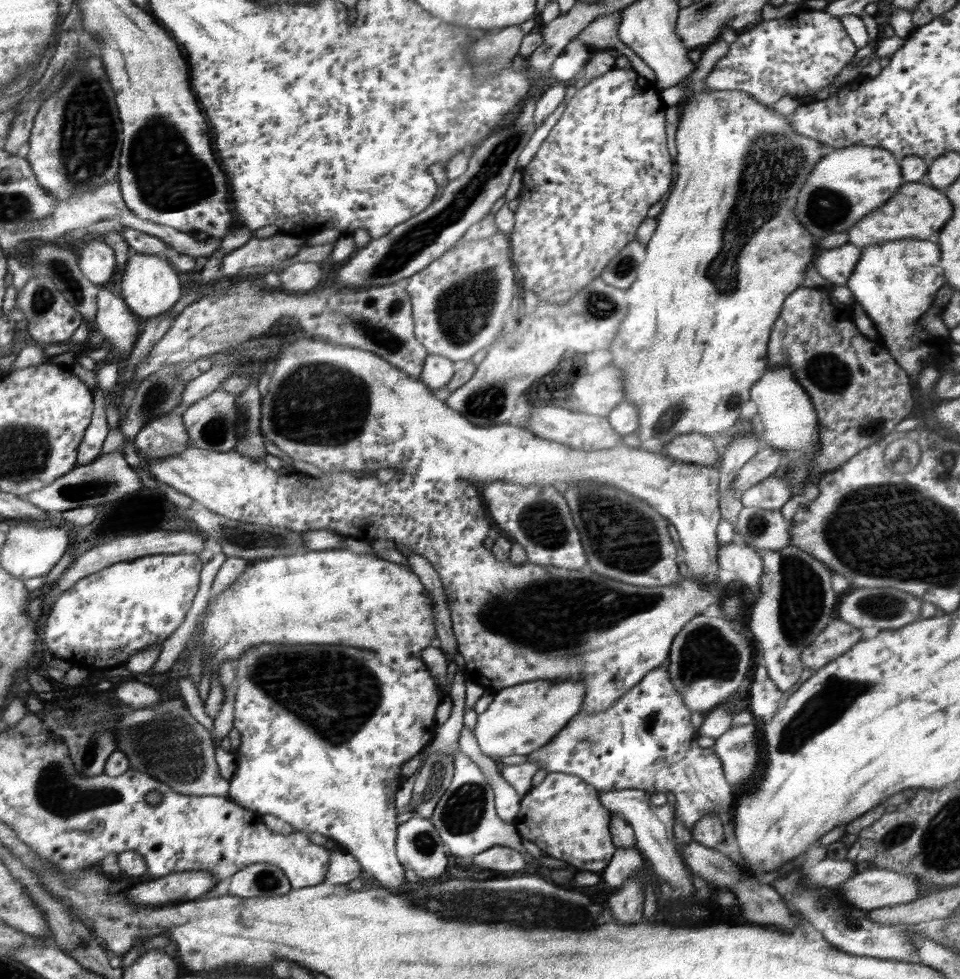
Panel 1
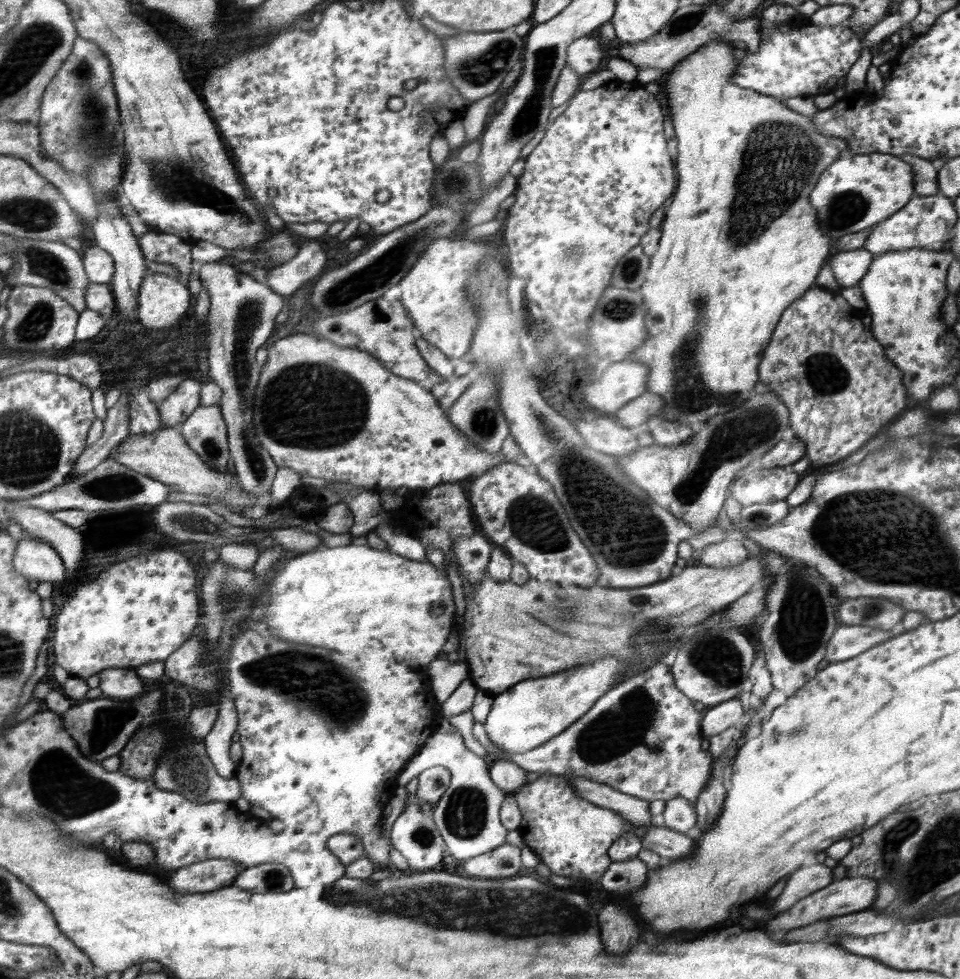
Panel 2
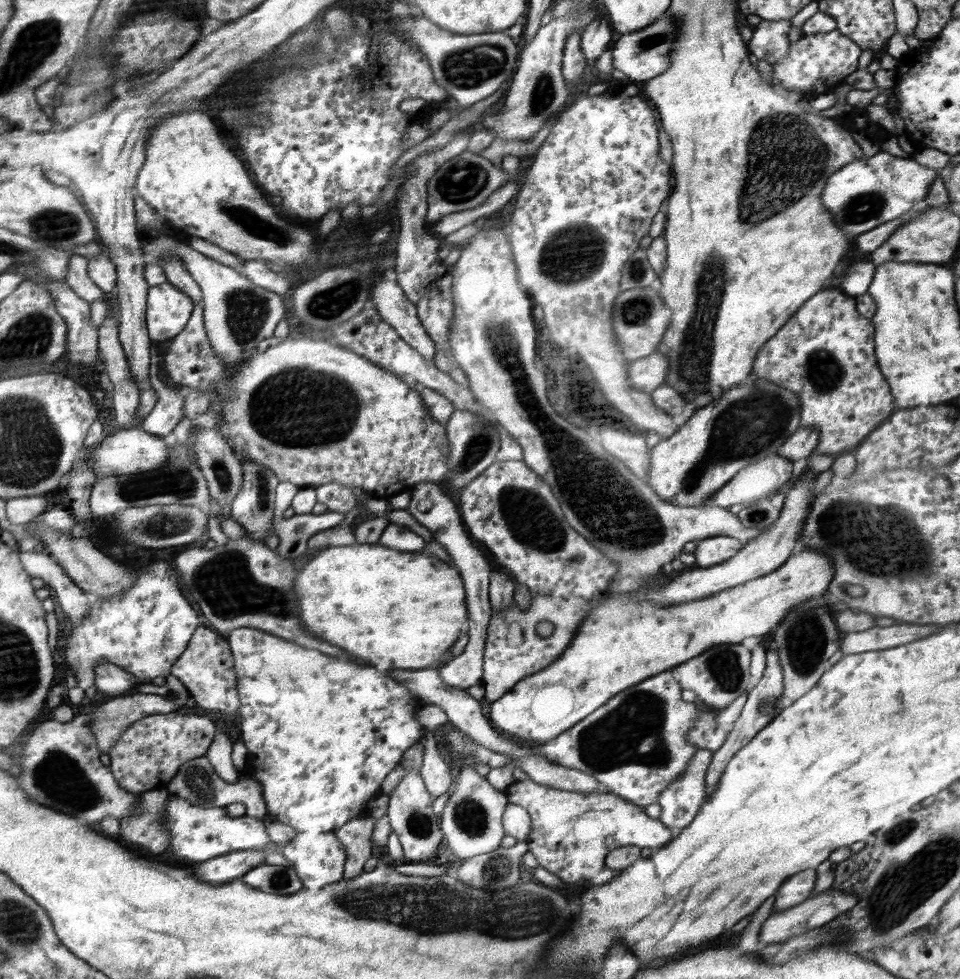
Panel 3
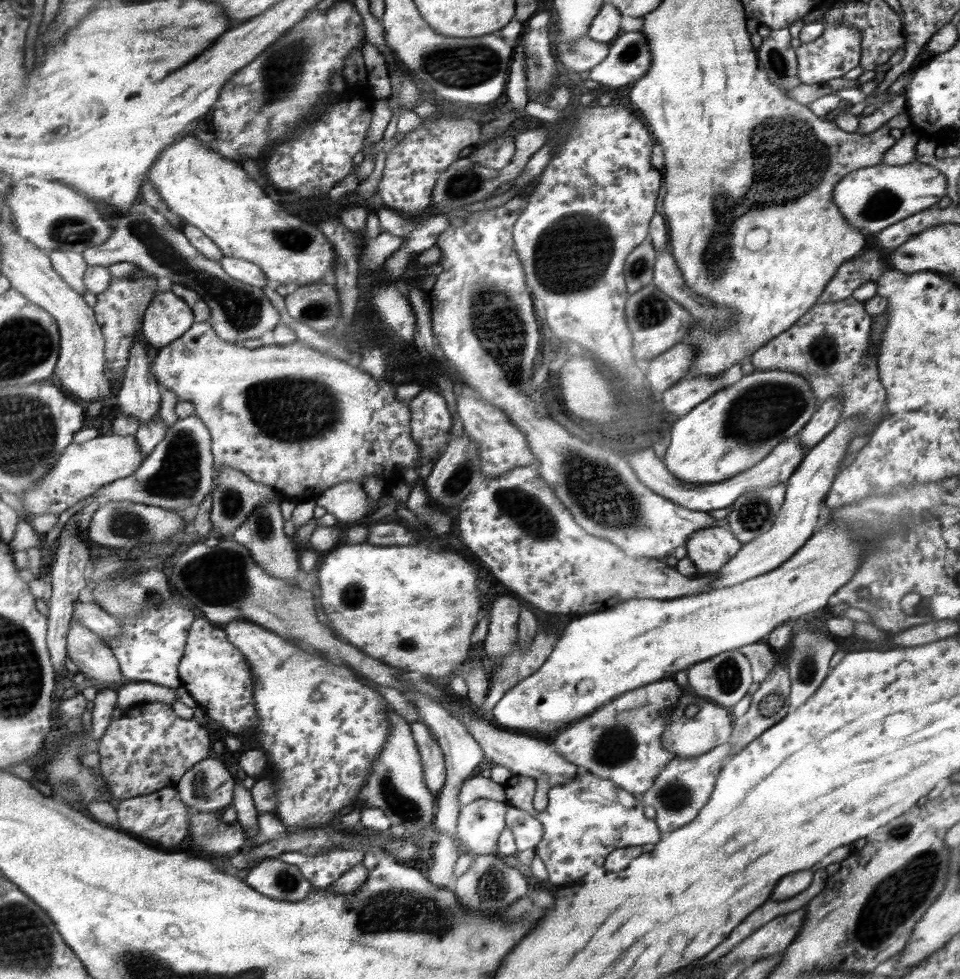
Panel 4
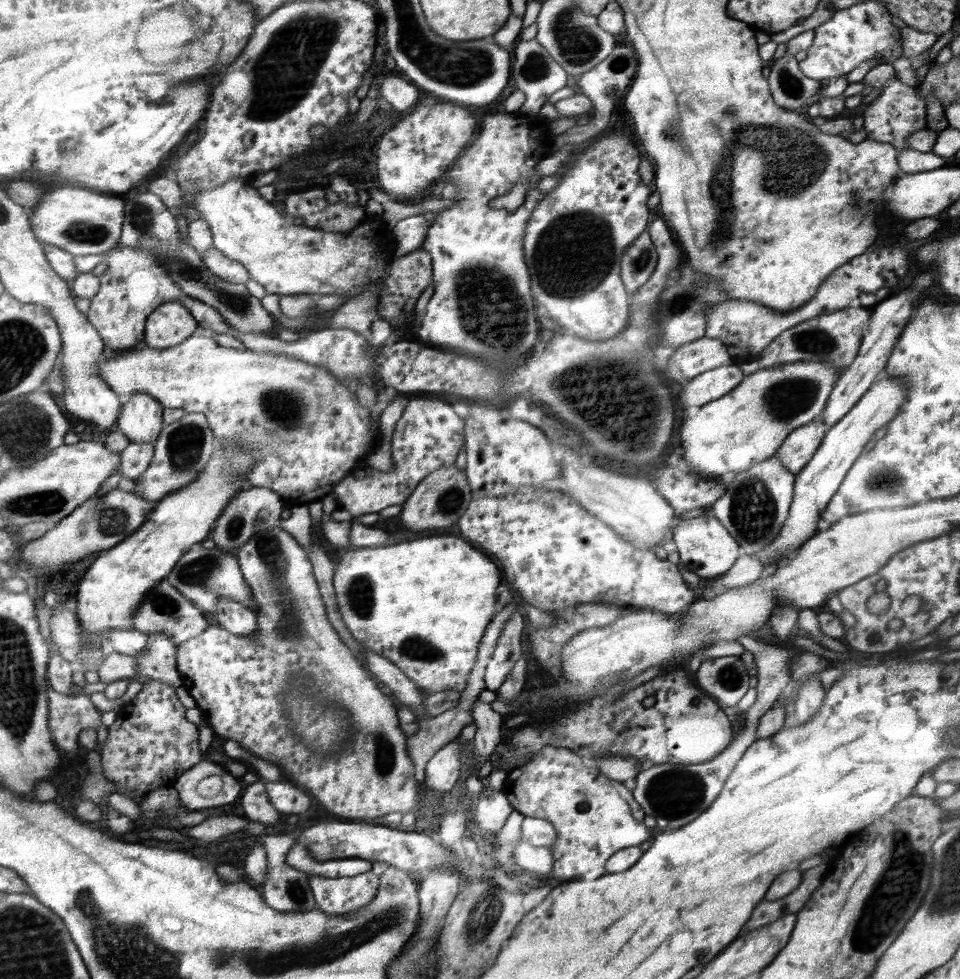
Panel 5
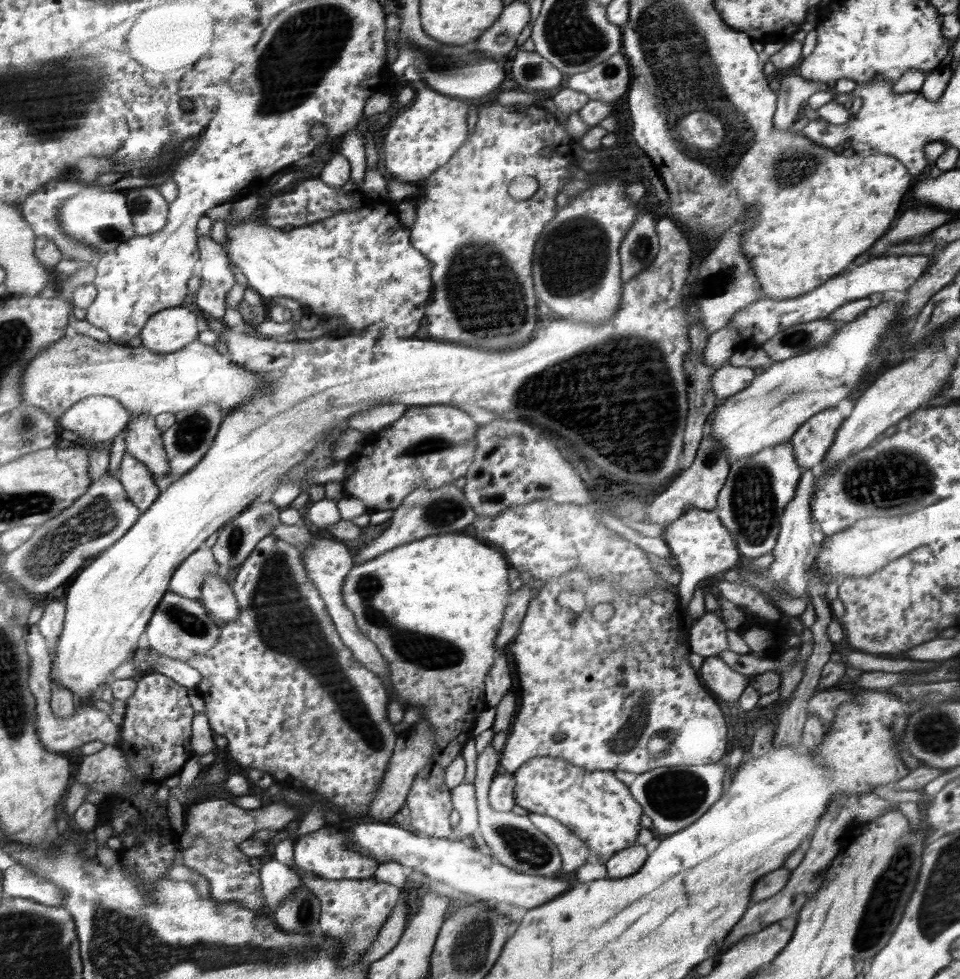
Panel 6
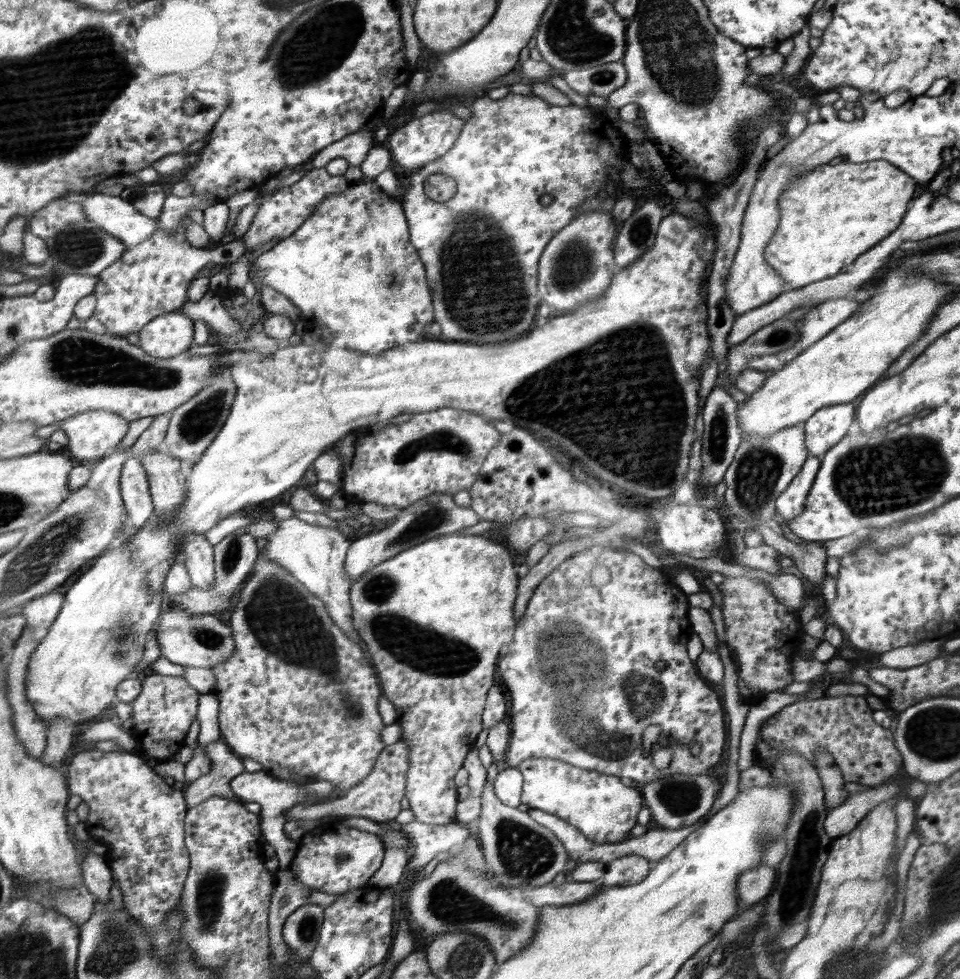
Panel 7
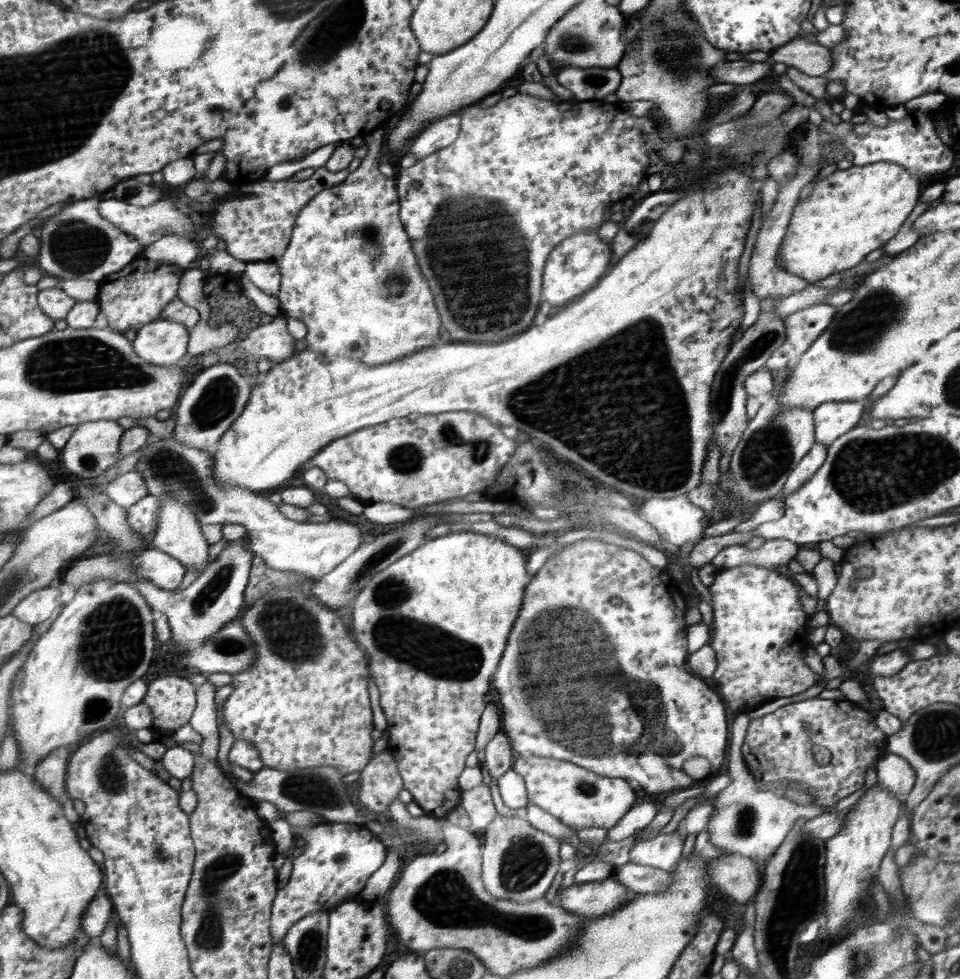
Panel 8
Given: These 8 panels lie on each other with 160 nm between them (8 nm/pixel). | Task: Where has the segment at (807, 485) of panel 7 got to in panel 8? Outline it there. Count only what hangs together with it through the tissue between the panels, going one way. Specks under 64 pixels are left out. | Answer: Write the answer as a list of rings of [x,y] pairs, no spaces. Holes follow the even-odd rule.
[[[815,443],[812,446],[807,456],[799,462],[794,472],[787,478],[787,482],[779,495],[782,500],[787,494],[794,492],[794,489],[801,487],[812,478],[812,475],[824,464],[827,457],[826,449],[827,447],[820,443]]]

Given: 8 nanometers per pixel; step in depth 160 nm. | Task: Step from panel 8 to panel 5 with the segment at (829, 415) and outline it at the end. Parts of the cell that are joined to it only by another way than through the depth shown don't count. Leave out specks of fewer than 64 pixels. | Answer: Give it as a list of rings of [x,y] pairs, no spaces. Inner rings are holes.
[[[818,416],[808,425],[800,426],[779,446],[776,457],[792,474],[798,474],[810,462],[829,431],[820,419]]]

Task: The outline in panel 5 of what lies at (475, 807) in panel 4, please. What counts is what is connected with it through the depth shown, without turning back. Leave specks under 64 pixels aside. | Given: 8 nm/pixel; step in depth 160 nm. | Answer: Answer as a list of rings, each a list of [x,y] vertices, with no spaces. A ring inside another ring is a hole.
[[[490,789],[476,800],[474,822],[478,824],[480,830],[486,830],[488,834],[496,834],[504,826],[512,811],[512,805],[502,791]]]

